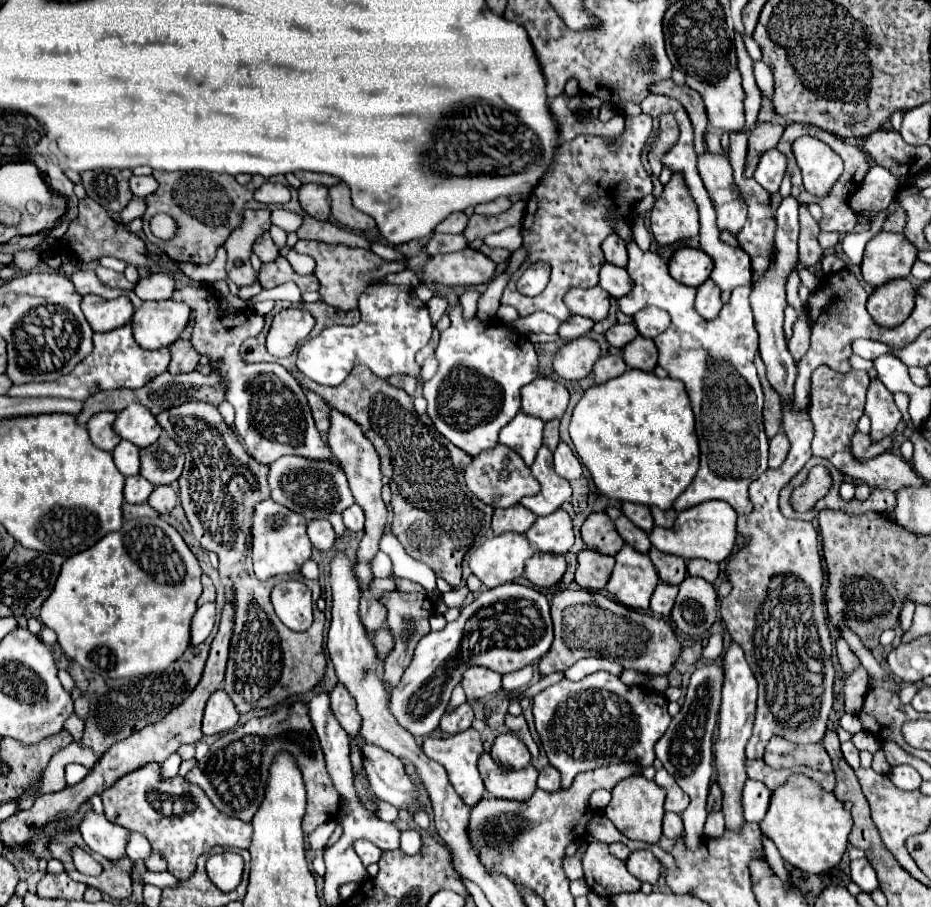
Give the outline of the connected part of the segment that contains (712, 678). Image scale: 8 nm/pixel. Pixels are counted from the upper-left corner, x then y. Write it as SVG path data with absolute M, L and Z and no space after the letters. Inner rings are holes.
M709 664L709 666L697 668L687 686L687 694L683 698L681 712L671 720L671 726L655 744L655 756L663 762L663 768L677 780L677 784L691 798L691 804L681 814L683 824L685 824L683 840L689 850L697 850L703 840L703 824L707 818L705 802L707 802L707 792L709 792L709 780L713 776L711 736L713 736L713 728L717 724L717 714L719 714L719 704L721 704L721 684L723 684L723 668L721 666Z

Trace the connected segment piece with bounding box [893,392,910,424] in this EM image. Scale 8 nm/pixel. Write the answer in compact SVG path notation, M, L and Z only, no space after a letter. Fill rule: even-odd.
M894 393L893 394L894 401L902 413L902 421L907 424L910 421L910 416L908 413L908 405L909 405L909 398L906 394L904 393Z

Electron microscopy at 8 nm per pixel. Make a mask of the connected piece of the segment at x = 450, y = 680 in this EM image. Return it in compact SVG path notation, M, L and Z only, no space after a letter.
M515 582L485 590L477 600L461 608L455 622L449 622L441 632L429 632L421 638L403 680L389 696L391 712L413 736L427 736L439 726L449 696L461 682L465 668L491 662L491 670L507 674L537 662L551 642L553 624L543 592Z

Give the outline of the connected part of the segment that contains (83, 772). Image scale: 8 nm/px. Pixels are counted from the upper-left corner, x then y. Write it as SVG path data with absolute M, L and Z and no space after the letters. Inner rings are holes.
M71 763L71 766L67 766L67 767L68 767L66 768L66 785L67 786L72 786L74 784L79 783L90 772L90 769L77 763ZM69 773L71 773L71 776ZM70 779L71 779L71 782L70 782Z

